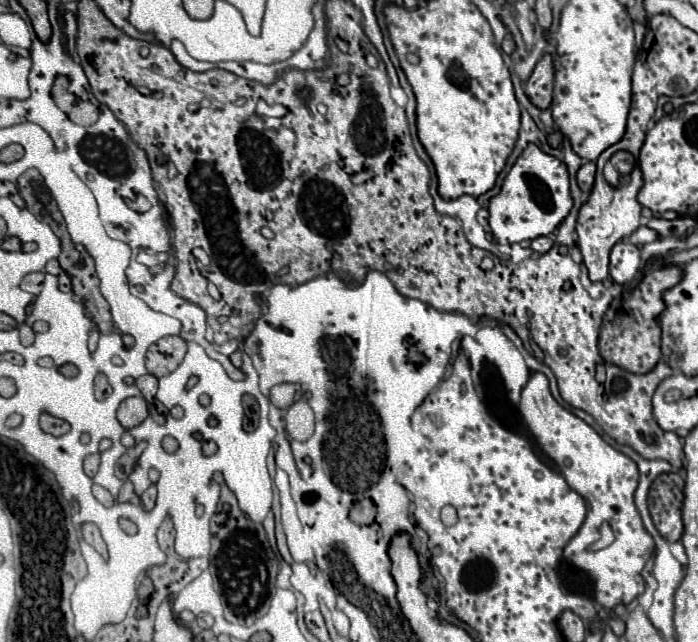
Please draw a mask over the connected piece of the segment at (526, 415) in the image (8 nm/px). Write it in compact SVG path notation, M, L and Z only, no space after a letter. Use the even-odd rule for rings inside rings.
M533 372L521 390L519 412L529 426L531 434L541 444L543 452L551 456L551 460L559 466L567 484L583 496L587 504L587 516L583 526L579 528L579 536L565 546L565 558L577 568L585 570L595 582L595 602L605 608L613 608L615 604L629 604L635 596L639 596L645 588L641 570L653 554L653 538L641 524L641 516L635 508L633 494L639 480L637 464L609 446L589 424L577 418L573 412L563 408L549 390L549 380L541 372ZM607 522L613 530L615 540L603 550L589 550L589 546L597 540L599 526Z

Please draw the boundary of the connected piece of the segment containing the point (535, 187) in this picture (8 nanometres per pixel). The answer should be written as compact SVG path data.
M529 144L503 180L501 192L489 200L489 228L499 244L521 244L537 236L549 236L569 214L573 198L569 192L569 174L561 160Z

